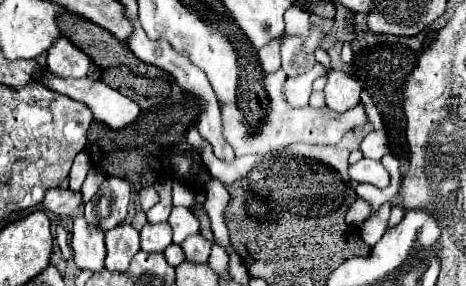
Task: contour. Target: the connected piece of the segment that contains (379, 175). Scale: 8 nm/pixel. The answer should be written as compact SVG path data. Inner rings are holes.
M365 157L349 167L349 177L355 183L369 183L379 189L385 189L391 181L389 173L381 165L381 161L373 161L373 159L365 159Z

